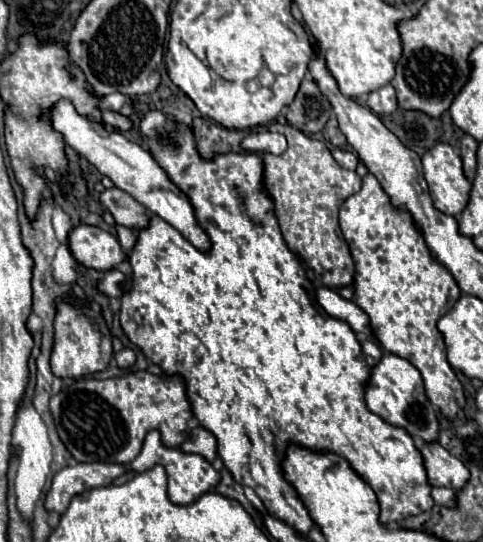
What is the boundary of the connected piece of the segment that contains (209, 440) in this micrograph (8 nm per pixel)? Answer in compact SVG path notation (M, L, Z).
M195 427L195 429L191 429L189 437L185 439L185 443L179 449L185 453L197 453L205 461L211 463L217 457L217 439L207 429Z

